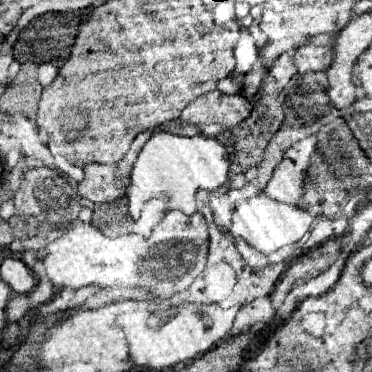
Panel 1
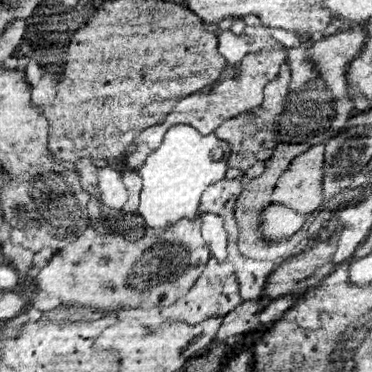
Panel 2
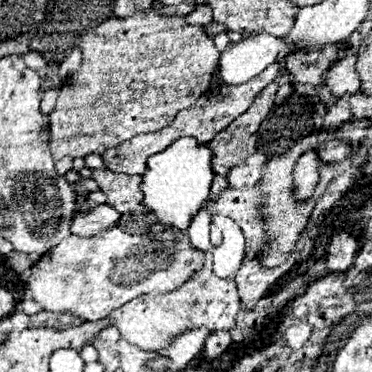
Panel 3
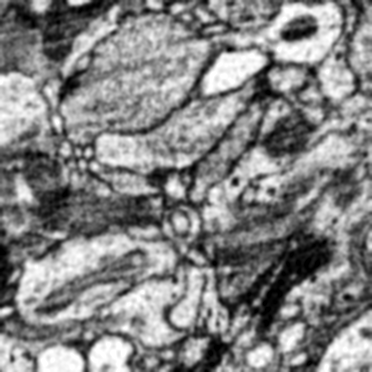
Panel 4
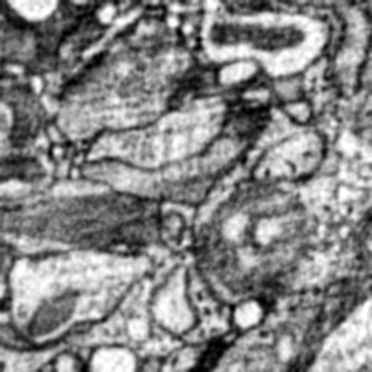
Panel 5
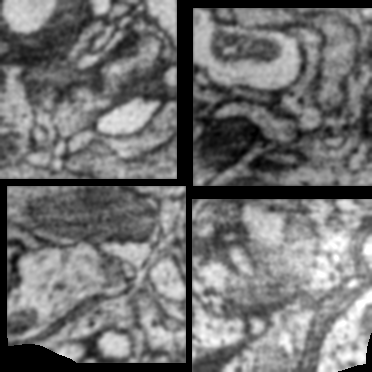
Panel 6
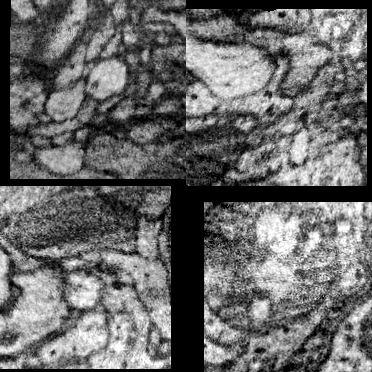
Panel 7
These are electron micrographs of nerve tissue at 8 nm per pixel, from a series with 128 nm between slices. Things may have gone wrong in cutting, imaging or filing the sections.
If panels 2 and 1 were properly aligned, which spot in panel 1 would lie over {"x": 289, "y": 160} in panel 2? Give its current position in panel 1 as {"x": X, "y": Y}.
{"x": 283, "y": 162}

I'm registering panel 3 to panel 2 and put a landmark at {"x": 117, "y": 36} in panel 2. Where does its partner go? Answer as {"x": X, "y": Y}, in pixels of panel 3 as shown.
{"x": 125, "y": 41}

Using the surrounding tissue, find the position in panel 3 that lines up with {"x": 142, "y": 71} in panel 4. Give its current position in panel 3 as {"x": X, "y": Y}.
{"x": 146, "y": 77}

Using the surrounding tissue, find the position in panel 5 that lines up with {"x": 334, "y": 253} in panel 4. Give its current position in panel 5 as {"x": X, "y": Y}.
{"x": 347, "y": 251}

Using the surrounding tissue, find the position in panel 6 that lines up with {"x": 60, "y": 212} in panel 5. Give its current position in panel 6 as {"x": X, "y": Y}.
{"x": 66, "y": 201}

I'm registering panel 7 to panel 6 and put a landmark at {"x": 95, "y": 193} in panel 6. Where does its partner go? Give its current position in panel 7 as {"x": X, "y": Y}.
{"x": 71, "y": 194}

